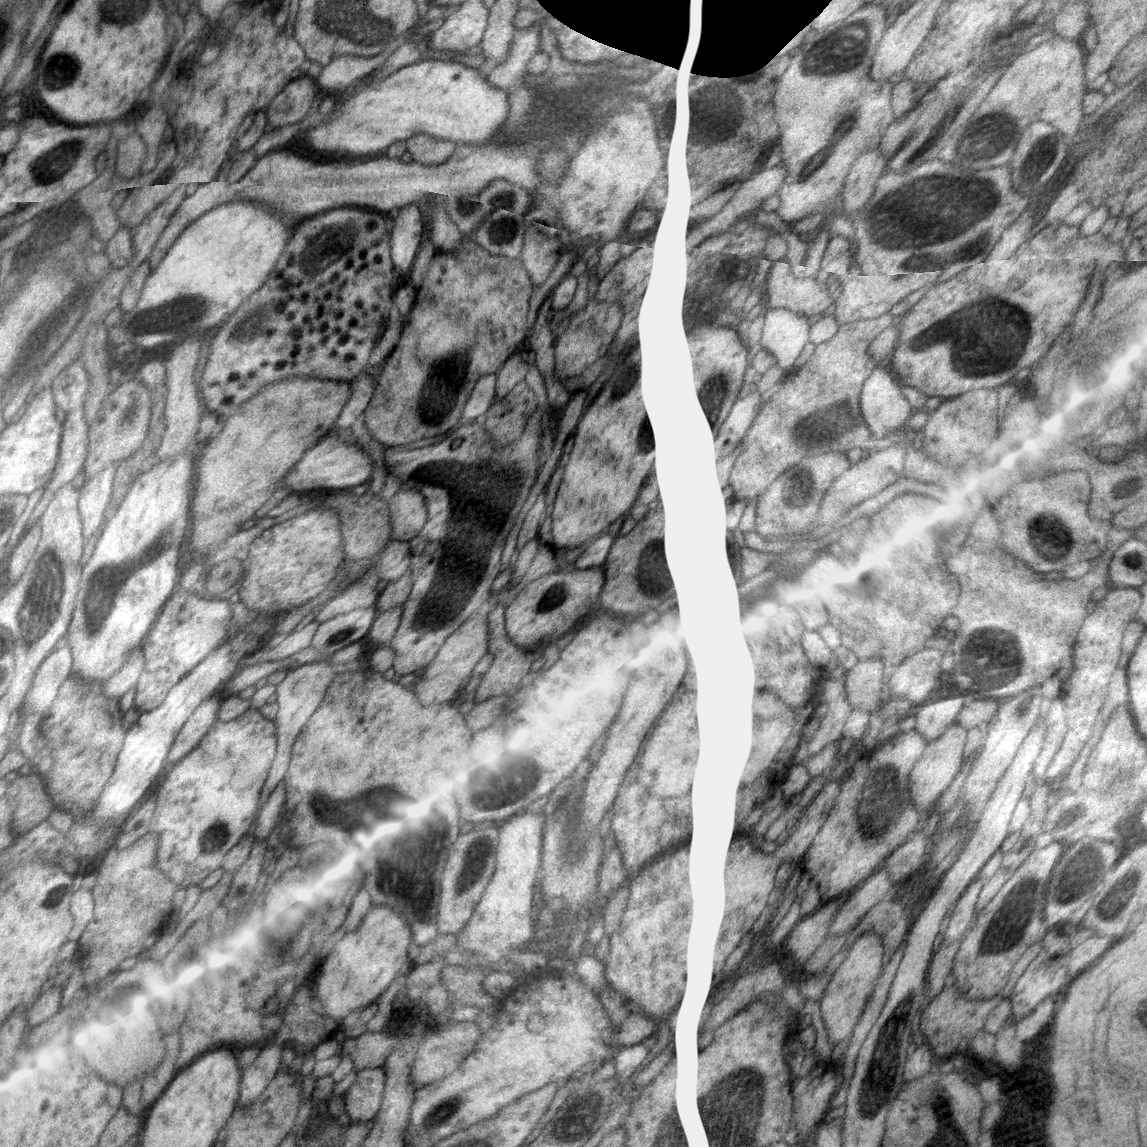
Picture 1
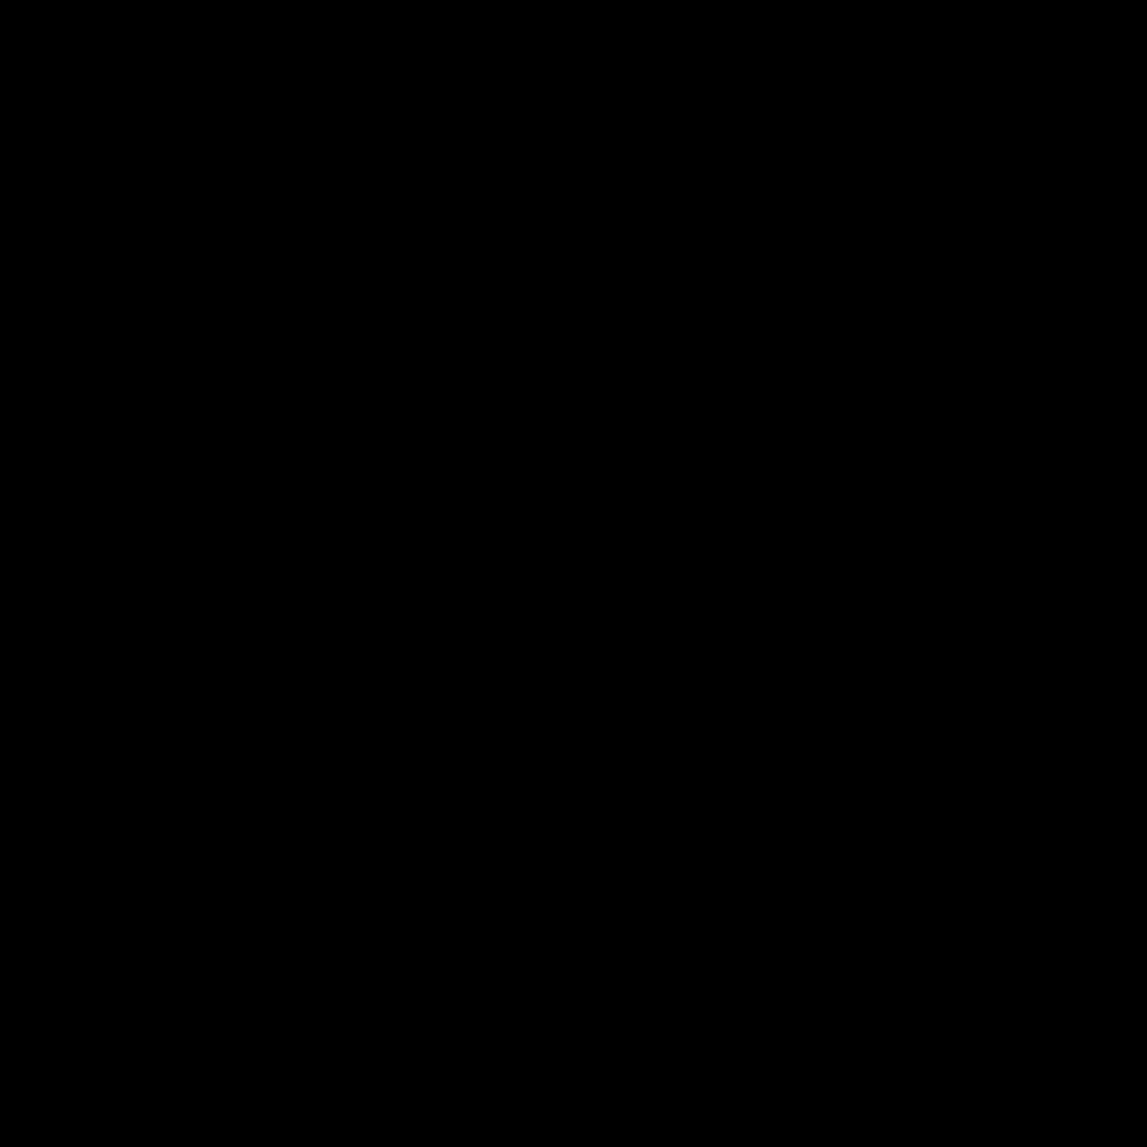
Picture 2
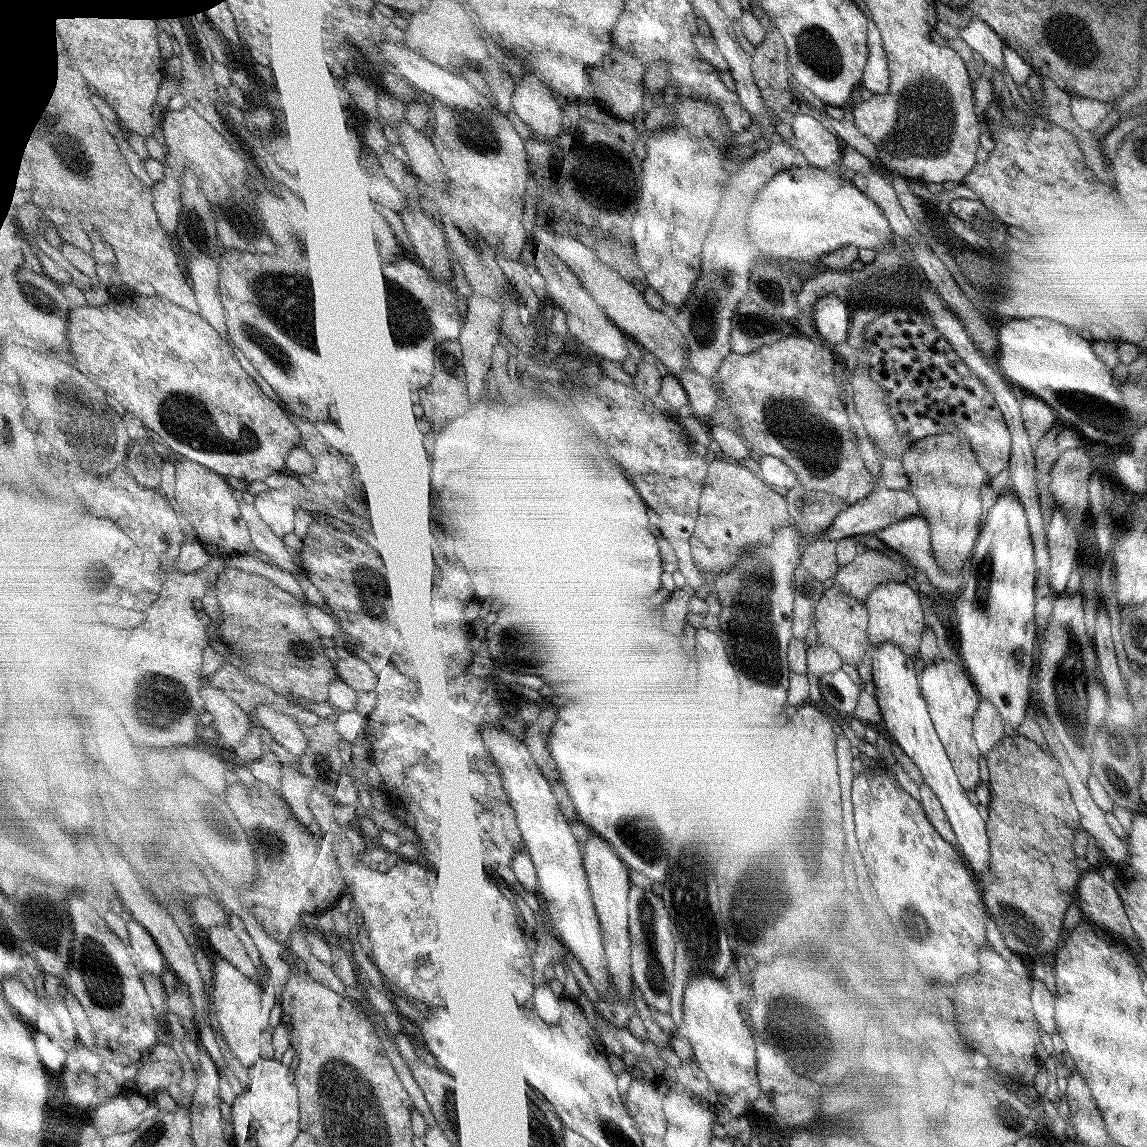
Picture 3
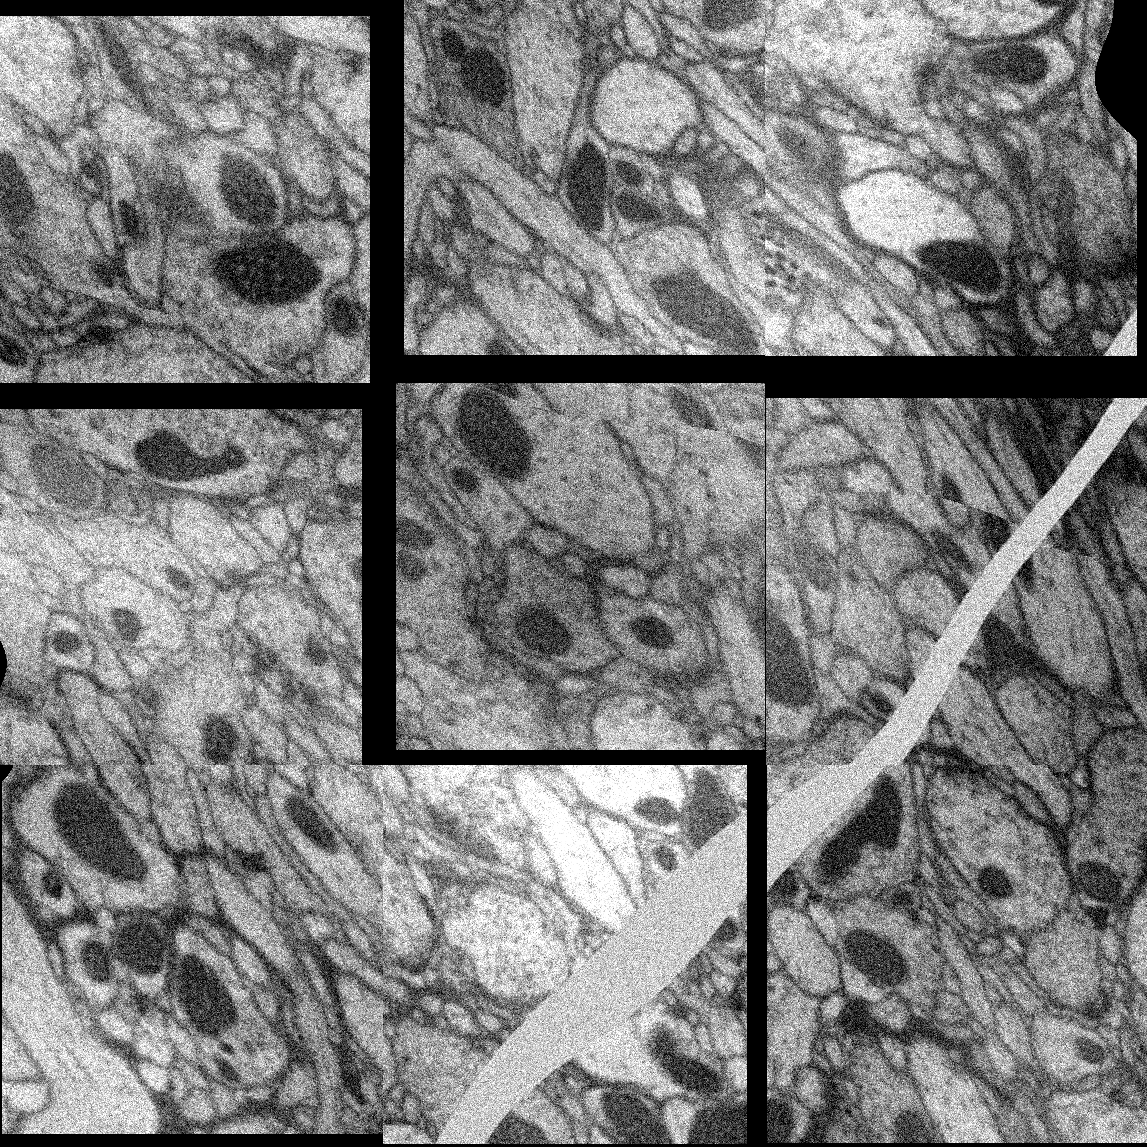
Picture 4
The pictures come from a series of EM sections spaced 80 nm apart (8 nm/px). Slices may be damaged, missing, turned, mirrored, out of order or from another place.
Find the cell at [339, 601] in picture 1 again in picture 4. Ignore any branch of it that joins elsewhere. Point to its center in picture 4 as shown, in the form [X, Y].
[852, 674]

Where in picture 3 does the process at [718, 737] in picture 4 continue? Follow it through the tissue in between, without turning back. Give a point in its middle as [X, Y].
[691, 889]

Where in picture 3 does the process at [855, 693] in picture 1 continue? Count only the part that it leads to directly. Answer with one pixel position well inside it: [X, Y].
[284, 728]

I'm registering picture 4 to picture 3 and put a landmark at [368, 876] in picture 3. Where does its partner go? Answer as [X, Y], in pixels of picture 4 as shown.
[450, 914]

